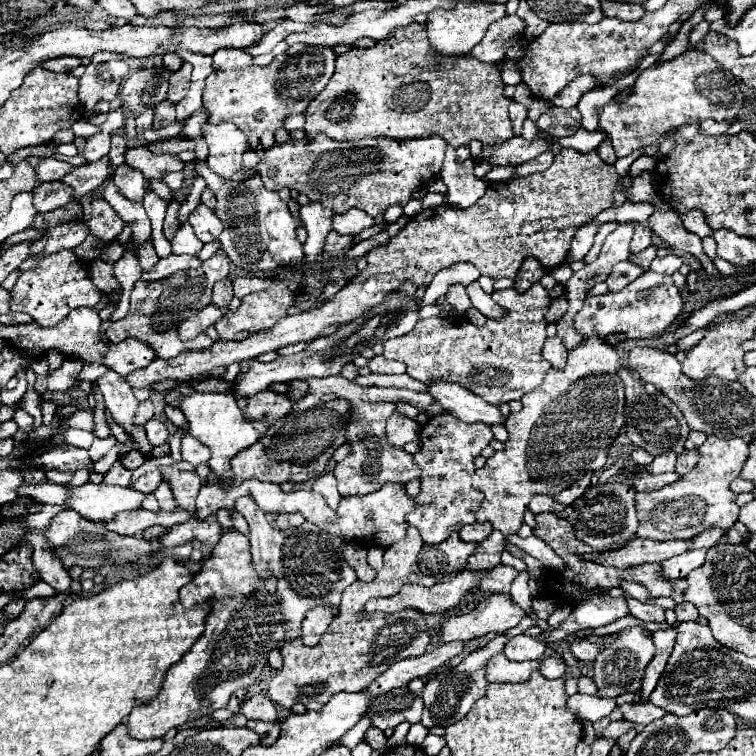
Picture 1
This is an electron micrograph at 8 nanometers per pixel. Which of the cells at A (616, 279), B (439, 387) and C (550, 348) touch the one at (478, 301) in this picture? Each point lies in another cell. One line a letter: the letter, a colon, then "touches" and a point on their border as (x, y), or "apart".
A: apart
B: apart
C: apart

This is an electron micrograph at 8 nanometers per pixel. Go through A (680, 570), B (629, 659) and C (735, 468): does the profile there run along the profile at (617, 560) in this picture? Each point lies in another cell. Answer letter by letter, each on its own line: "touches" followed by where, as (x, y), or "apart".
A: touches (677, 554)
B: apart
C: touches (662, 540)

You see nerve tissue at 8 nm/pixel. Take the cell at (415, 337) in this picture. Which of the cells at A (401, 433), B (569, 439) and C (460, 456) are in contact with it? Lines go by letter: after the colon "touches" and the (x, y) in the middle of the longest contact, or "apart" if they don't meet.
A: apart
B: touches (537, 384)
C: apart

